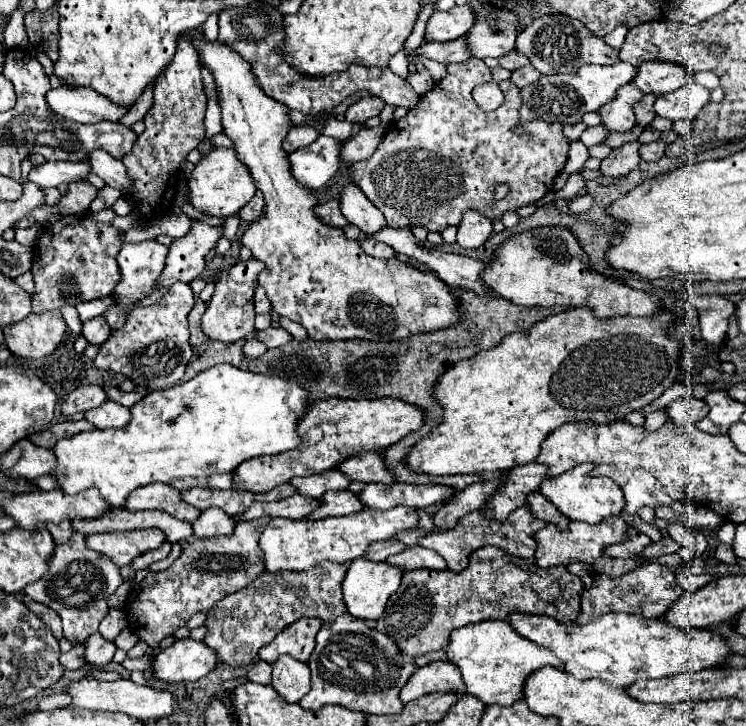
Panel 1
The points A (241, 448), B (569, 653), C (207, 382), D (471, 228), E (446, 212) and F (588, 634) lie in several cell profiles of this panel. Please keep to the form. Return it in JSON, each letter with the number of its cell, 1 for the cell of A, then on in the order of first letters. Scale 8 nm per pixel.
{"A":1,"B":2,"C":1,"D":3,"E":4,"F":2}

